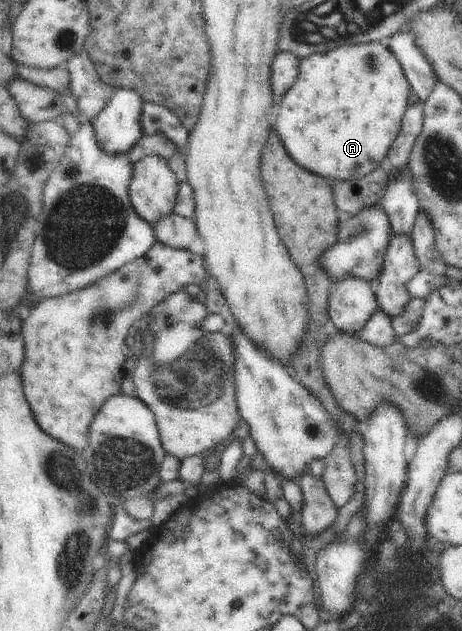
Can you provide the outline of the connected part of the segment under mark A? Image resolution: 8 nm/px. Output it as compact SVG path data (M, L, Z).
M374 42L314 54L310 59L303 60L301 70L296 87L280 102L280 135L288 151L302 167L336 182L368 177L389 157L390 149L402 133L411 106L413 84L406 75L401 59L390 47Z

